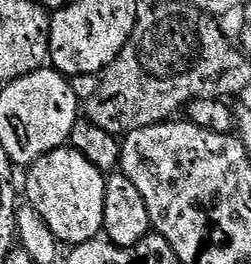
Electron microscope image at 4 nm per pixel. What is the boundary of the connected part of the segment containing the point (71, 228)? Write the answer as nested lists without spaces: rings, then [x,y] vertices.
[[[63,146],[29,165],[25,199],[50,228],[54,239],[66,246],[87,244],[103,235],[107,177],[84,154]]]

